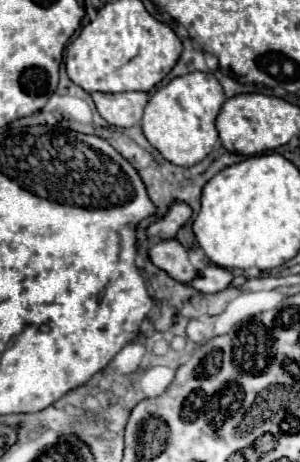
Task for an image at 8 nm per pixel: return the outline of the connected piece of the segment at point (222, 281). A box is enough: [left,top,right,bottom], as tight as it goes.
[192,265,234,295]

